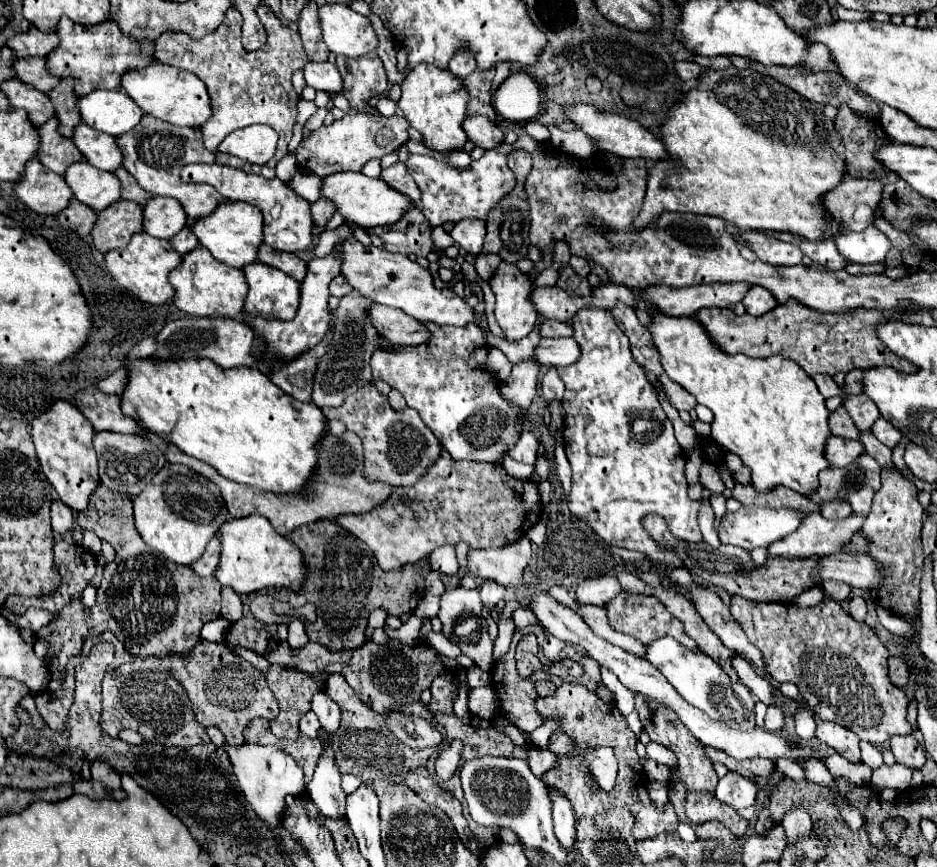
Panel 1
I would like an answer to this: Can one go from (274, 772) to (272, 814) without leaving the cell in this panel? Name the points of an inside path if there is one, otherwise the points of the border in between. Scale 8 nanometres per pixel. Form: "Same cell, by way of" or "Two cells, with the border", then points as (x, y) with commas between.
Same cell, by way of (270, 793)

